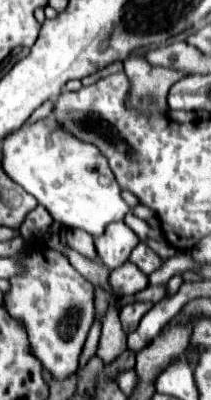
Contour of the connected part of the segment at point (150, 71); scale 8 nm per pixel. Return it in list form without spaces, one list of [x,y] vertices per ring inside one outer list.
[[[130,55],[124,61],[124,71],[132,83],[130,89],[130,107],[142,111],[168,111],[166,107],[166,93],[168,89],[188,77],[188,73],[156,67],[146,61],[146,57]]]

